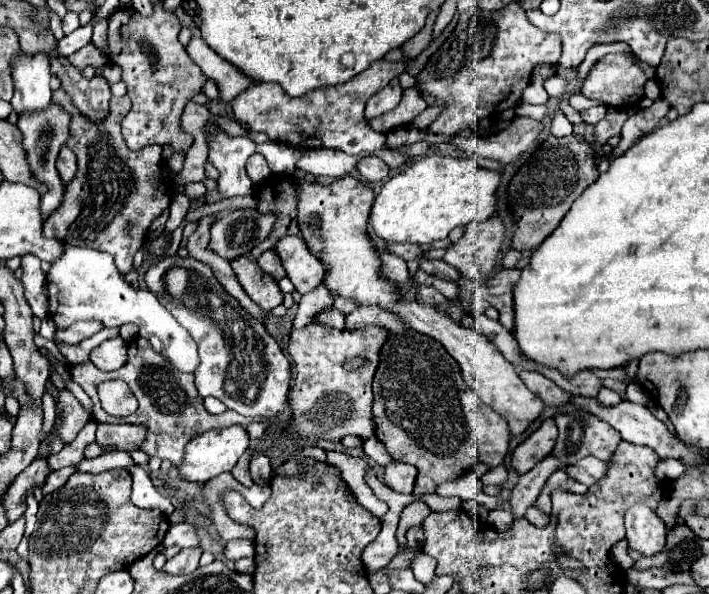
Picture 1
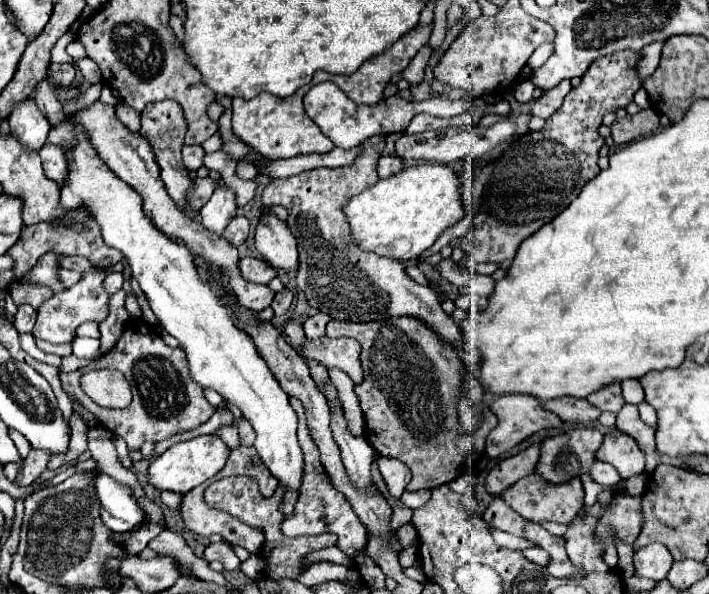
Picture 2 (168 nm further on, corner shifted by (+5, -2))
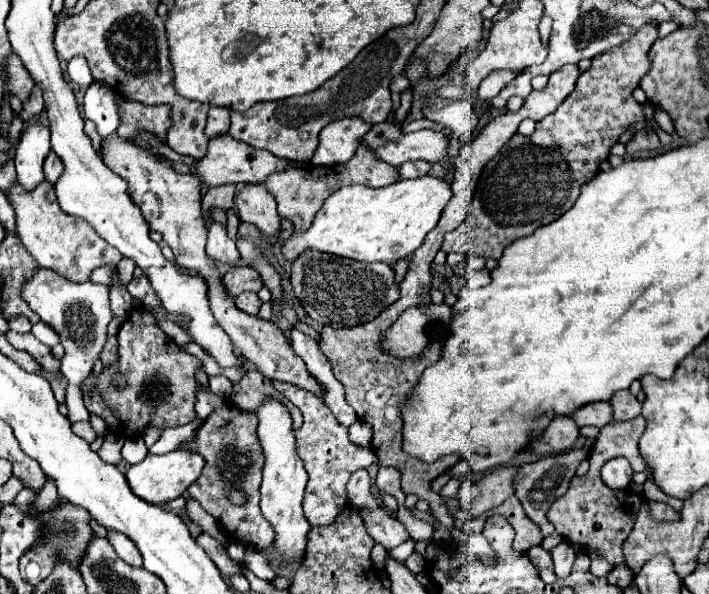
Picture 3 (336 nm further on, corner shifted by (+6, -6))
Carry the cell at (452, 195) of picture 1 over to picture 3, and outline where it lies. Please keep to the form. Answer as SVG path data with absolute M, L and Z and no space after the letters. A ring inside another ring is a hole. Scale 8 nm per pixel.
M434 176L400 180L384 188L344 186L322 204L308 230L290 234L282 246L282 254L290 262L306 250L316 250L360 262L394 264L424 242L426 234L438 224L450 196L450 184Z

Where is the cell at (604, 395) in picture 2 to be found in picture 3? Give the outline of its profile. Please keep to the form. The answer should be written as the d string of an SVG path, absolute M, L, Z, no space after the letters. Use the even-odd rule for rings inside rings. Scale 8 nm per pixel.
M628 390L616 392L612 396L610 404L614 408L614 418L616 420L634 420L636 416L640 416L640 410L642 410L642 404Z

